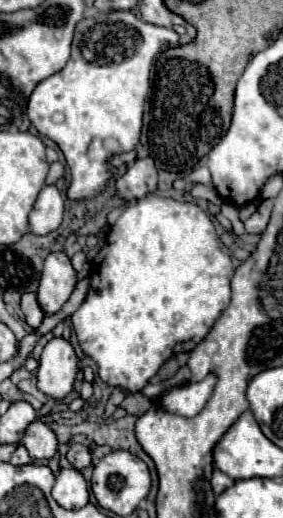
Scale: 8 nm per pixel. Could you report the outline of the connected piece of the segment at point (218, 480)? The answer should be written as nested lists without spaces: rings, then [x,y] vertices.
[[[213,470],[213,474],[211,474],[211,488],[213,488],[213,494],[215,496],[219,496],[223,490],[227,490],[231,484],[233,484],[235,480],[233,478],[229,478],[227,474],[223,474],[221,470]]]

